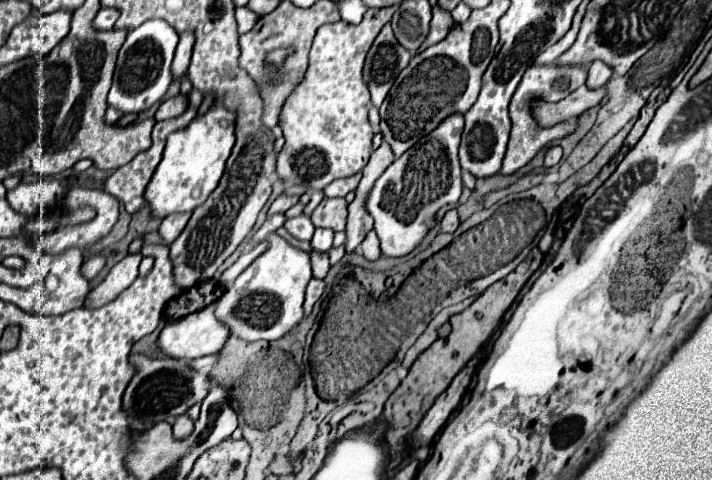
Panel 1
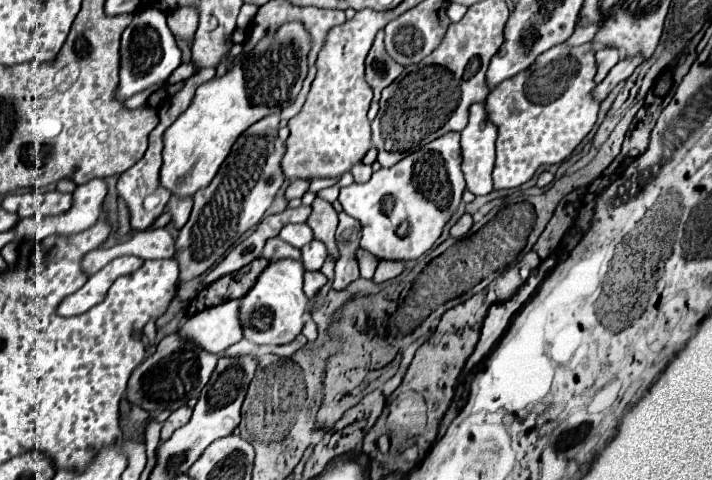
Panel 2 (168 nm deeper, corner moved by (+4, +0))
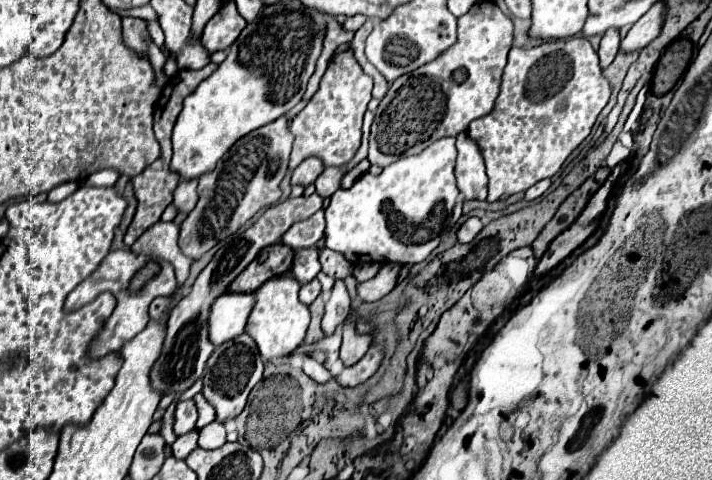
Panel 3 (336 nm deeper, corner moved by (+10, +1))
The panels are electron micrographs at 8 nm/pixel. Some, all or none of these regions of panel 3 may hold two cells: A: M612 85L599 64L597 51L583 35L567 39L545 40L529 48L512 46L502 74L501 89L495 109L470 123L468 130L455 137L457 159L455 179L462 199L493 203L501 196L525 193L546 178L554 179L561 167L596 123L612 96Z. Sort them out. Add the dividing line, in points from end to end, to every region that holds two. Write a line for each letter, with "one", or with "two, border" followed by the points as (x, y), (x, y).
A: two, border (467, 132), (483, 159), (487, 176), (485, 199)

